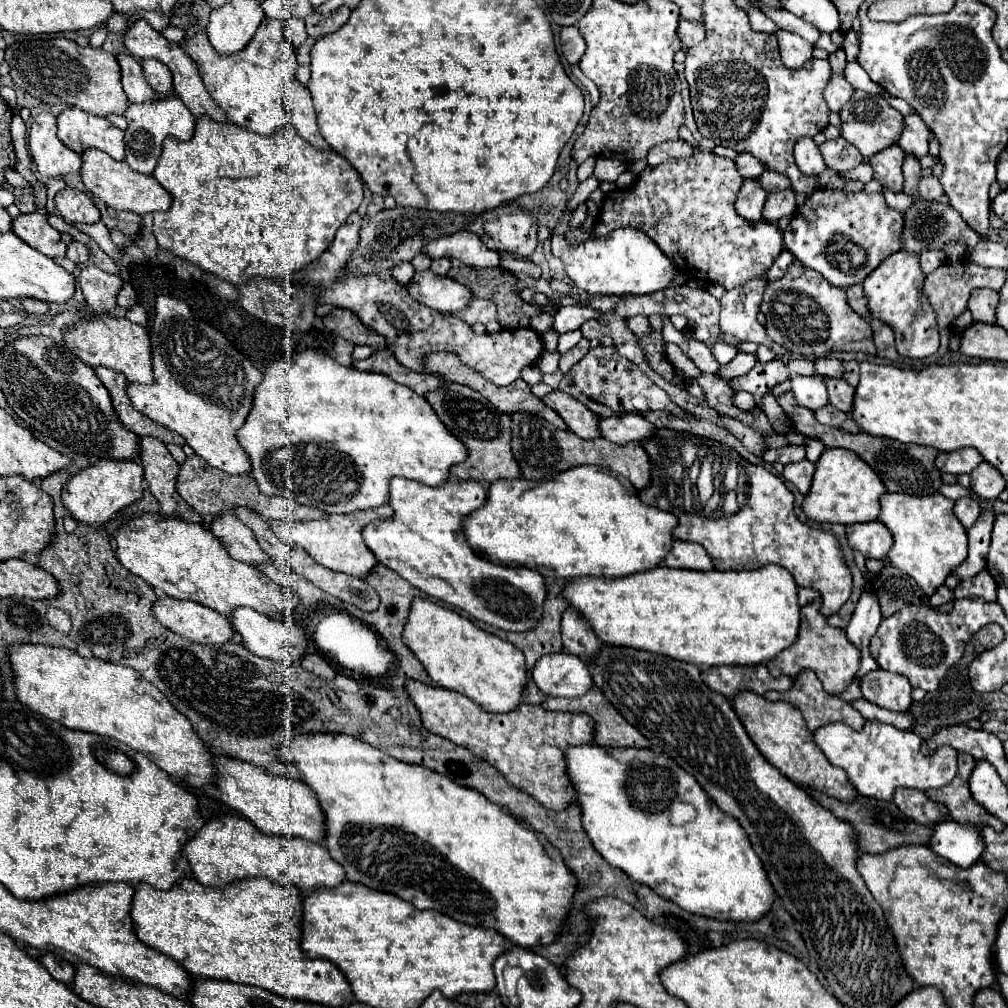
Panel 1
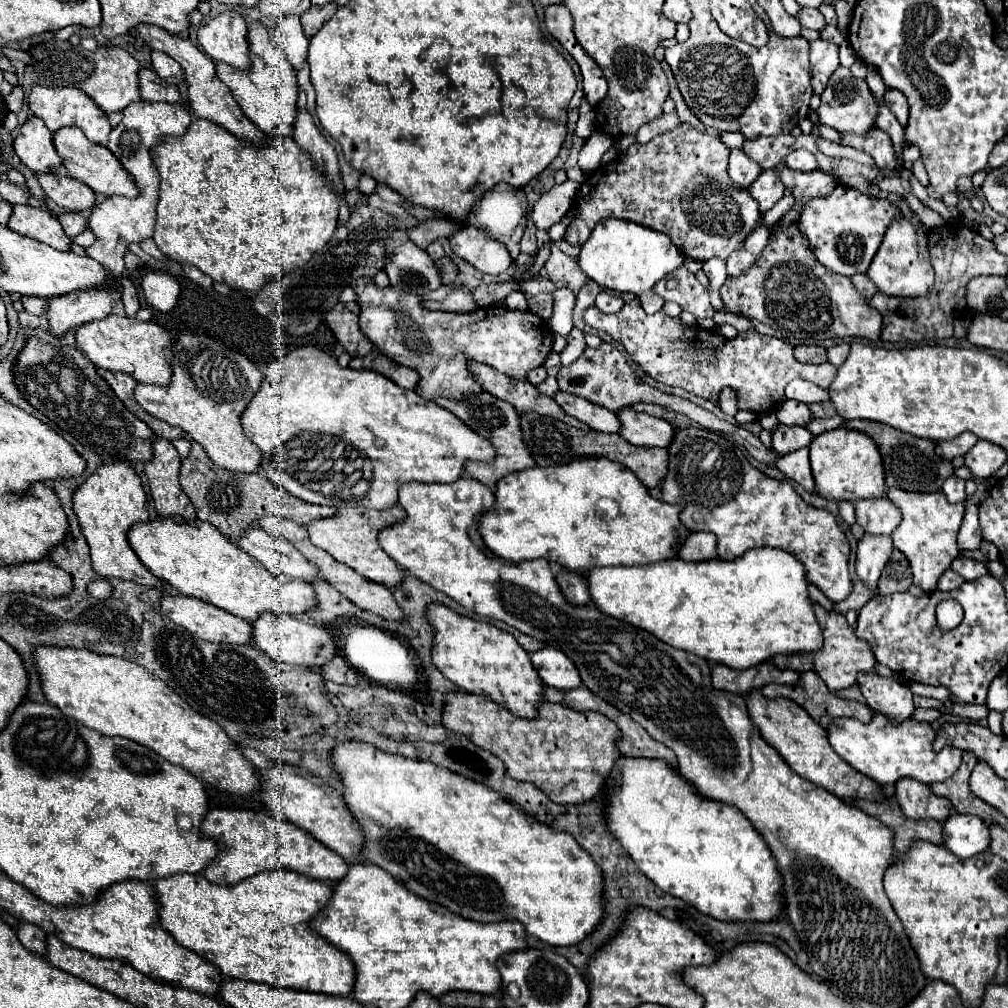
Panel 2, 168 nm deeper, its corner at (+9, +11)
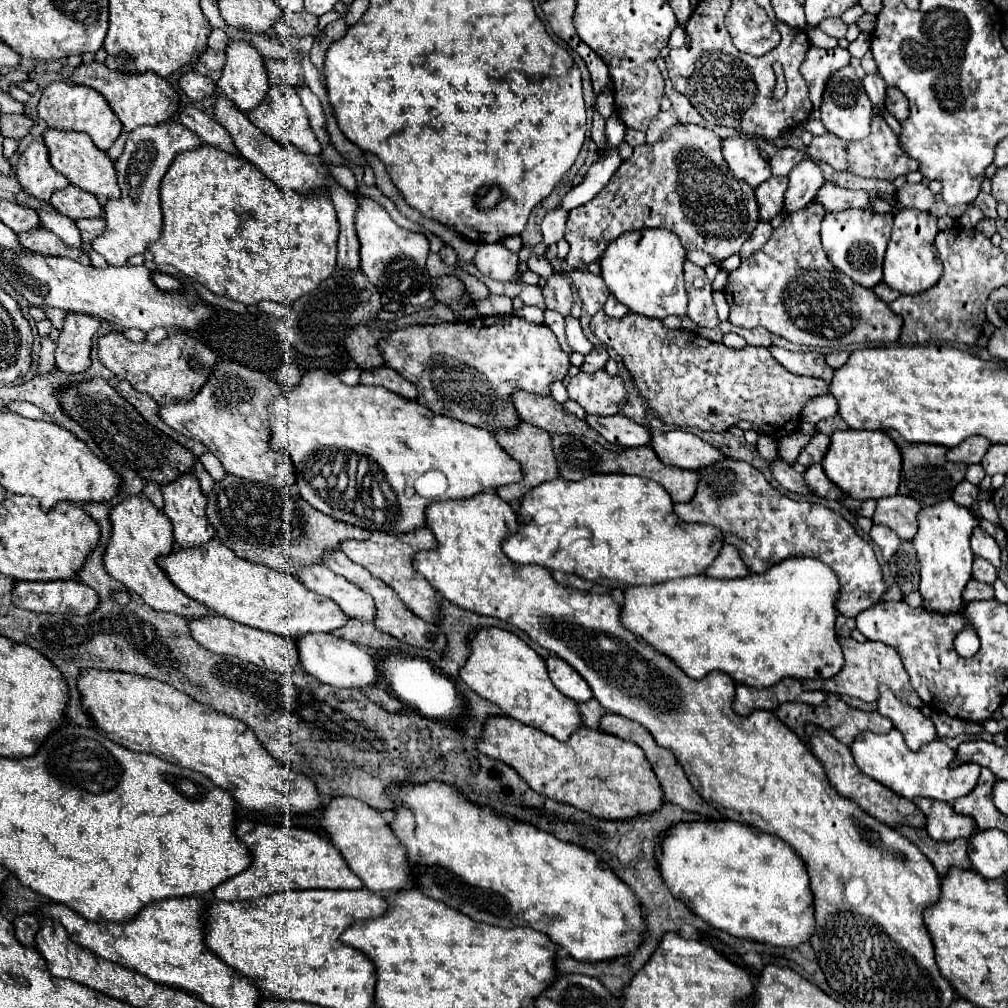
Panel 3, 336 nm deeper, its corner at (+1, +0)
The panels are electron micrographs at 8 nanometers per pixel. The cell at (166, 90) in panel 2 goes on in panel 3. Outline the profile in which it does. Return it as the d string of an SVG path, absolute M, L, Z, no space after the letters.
M183 106L179 110L179 122L183 126L187 126L191 132L195 132L205 144L221 148L227 154L239 156L229 132L217 120L209 118L205 112L201 112L201 110L193 108L193 106Z

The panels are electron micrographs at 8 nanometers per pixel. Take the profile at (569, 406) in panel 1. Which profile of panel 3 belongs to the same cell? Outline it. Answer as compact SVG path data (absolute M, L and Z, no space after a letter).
M623 414L615 416L587 416L587 424L605 436L611 444L621 444L625 448L645 446L651 440L651 432L637 422L625 418Z

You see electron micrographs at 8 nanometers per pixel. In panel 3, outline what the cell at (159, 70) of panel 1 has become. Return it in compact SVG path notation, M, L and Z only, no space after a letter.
M187 72L187 74L183 74L181 80L179 80L179 88L181 88L189 98L193 98L193 100L203 100L203 98L209 98L209 96L215 94L217 84L215 84L211 78L199 74L199 72Z

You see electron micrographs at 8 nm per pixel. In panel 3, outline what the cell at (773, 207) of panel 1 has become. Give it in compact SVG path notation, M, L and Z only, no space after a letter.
M771 176L763 184L759 184L759 188L755 188L755 196L759 204L759 218L763 222L769 222L771 218L779 214L783 206L785 190L787 190L787 178L779 178L779 176Z

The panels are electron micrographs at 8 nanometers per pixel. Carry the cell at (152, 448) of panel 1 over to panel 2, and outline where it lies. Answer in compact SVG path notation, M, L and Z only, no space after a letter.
M155 437L153 457L145 463L155 511L161 517L195 519L195 509L179 485L179 467L181 457L171 441Z

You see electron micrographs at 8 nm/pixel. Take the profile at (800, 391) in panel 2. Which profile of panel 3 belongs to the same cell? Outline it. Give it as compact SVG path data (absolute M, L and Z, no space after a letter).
M823 394L807 402L807 406L801 412L801 420L817 424L819 420L825 420L835 414L837 414L837 400L831 394Z

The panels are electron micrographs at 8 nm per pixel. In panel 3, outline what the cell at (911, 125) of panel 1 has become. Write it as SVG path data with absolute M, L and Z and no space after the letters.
M887 88L887 112L891 112L899 122L909 114L909 102L899 88Z

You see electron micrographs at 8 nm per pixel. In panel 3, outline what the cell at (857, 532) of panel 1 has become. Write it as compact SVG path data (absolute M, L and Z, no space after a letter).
M889 496L877 500L877 510L873 514L875 524L885 524L897 532L901 540L911 540L917 532L917 512L921 504L907 496Z

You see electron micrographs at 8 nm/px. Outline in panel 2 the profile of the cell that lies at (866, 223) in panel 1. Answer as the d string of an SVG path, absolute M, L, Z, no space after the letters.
M839 183L831 195L809 201L801 211L797 225L823 267L833 273L851 277L855 273L867 271L885 237L885 231L897 217L901 217L901 209L889 199L869 197Z

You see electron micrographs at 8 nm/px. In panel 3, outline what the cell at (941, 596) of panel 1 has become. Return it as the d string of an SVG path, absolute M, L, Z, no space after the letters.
M969 580L965 592L963 592L963 600L965 602L975 602L975 600L991 600L995 598L993 592L993 584L983 584L979 580Z

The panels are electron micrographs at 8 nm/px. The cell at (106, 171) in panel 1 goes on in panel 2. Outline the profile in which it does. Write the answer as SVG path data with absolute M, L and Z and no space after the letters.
M75 127L59 129L57 133L53 133L53 145L57 153L61 155L63 165L69 171L69 175L73 179L79 179L87 187L91 187L97 195L103 195L103 197L113 197L113 195L137 197L139 195L139 187L135 185L131 175L127 175L127 171L119 165L119 159L107 147L91 143L79 129Z

